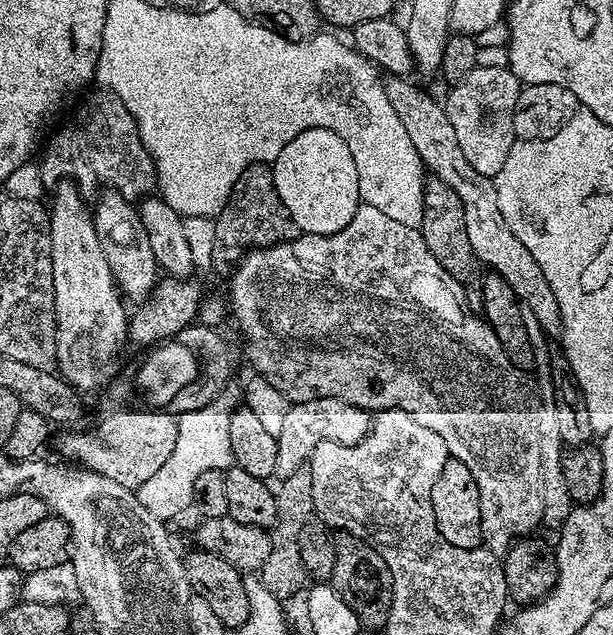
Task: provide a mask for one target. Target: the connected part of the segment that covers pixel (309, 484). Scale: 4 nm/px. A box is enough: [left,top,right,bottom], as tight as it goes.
[258,465,314,600]

